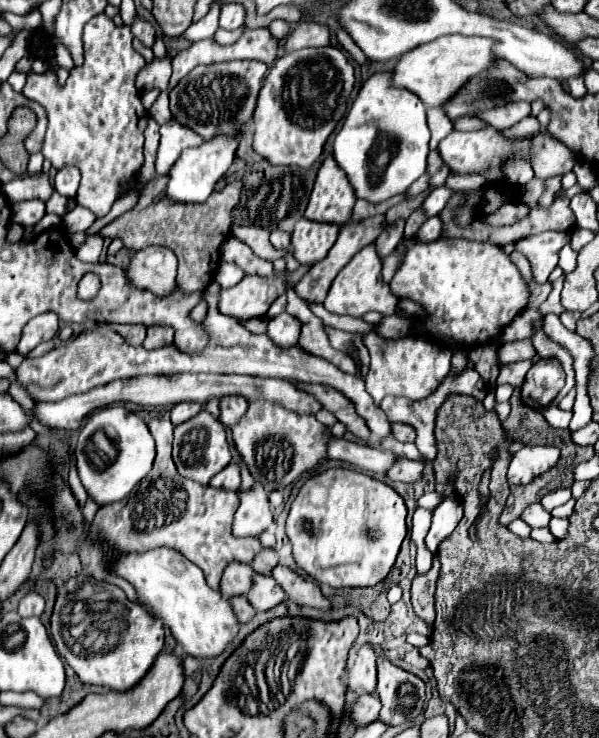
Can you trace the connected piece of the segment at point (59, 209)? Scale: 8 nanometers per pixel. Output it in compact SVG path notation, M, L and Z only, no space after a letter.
M54 192L52 198L46 202L46 212L58 214L58 216L66 216L66 212L68 212L68 202L70 202L70 200L68 200L66 196Z

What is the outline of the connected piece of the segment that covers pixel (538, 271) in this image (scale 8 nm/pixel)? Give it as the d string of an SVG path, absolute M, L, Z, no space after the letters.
M550 230L550 232L522 238L522 240L514 242L514 246L518 252L522 252L528 258L534 280L538 280L538 284L544 284L548 280L548 274L558 264L558 250L568 240L570 240L568 232Z

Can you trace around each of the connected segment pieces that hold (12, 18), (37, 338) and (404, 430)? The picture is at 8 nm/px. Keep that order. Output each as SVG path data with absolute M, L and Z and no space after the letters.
M35 10L24 16L15 15L10 12L5 12L1 15L10 24L13 30L28 30L34 34L42 26L42 16L39 10Z
M44 312L44 314L32 318L32 320L24 326L22 338L20 338L16 350L18 350L22 356L26 356L26 354L28 354L34 346L38 346L40 342L54 338L56 332L58 332L58 328L60 328L60 320L58 320L58 316L56 316L54 312Z
M392 424L392 434L400 440L400 442L414 442L416 440L416 432L412 426L408 424Z

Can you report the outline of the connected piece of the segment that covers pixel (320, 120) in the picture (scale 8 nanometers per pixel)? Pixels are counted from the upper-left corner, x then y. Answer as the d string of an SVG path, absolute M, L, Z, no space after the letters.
M336 46L300 48L300 52L280 56L264 80L258 96L258 106L254 110L254 150L270 160L270 164L310 168L322 154L328 136L344 116L350 92L354 88L354 80L356 78L352 64Z

